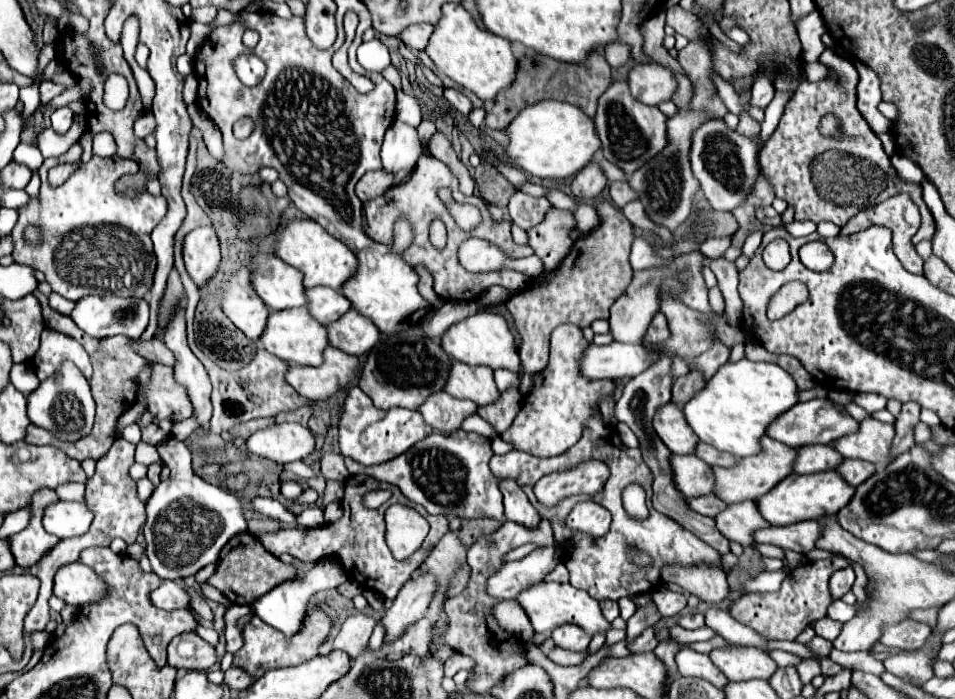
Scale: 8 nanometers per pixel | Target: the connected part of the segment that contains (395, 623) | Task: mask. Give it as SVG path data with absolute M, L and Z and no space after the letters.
M419 571L399 589L397 599L381 619L385 629L385 643L397 641L411 623L425 617L435 591L437 591L437 577Z

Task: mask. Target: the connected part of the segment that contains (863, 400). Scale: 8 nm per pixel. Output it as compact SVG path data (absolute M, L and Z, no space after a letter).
M857 393L855 403L861 405L863 409L867 409L869 413L875 413L875 411L885 409L887 399L883 395L877 395L877 393Z

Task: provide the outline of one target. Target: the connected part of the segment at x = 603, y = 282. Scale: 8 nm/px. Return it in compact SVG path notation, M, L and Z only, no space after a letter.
M597 203L597 215L603 223L573 243L573 249L547 285L519 293L505 303L521 335L519 357L523 361L523 371L543 371L547 367L549 335L555 327L563 323L589 327L597 319L609 319L609 307L631 283L633 269L629 265L629 251L633 243L633 225L625 219L621 209L611 203Z

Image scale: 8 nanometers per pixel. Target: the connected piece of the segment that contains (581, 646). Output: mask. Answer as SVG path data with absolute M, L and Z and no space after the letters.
M563 625L563 627L557 627L553 631L551 639L555 641L557 647L573 649L573 651L585 651L589 641L591 641L591 635L587 635L583 629L575 627L575 625Z

